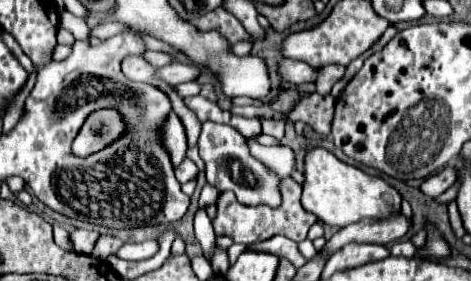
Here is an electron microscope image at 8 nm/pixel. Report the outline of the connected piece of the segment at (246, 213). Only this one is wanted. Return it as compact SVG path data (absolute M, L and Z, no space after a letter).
M285 178L281 180L279 208L271 208L267 204L245 206L235 198L233 192L221 192L217 198L217 216L213 218L213 228L215 228L215 236L229 236L233 242L241 242L241 244L267 240L275 234L283 234L295 242L301 242L307 238L307 230L311 228L313 222L317 222L317 216L313 216L301 206L301 186L293 178Z

